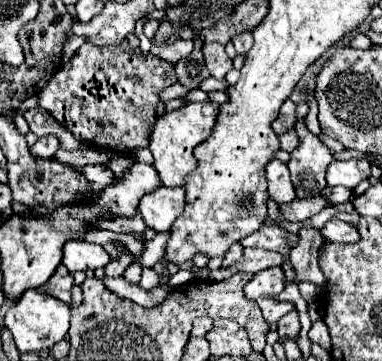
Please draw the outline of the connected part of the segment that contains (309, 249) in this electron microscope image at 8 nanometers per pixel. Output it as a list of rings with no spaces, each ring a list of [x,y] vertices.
[[[303,226],[299,232],[299,242],[291,252],[291,264],[297,270],[297,280],[311,280],[315,282],[315,286],[319,290],[323,290],[323,282],[325,278],[321,276],[319,264],[317,264],[317,256],[319,256],[319,248],[323,246],[323,238],[321,232],[313,226]]]

